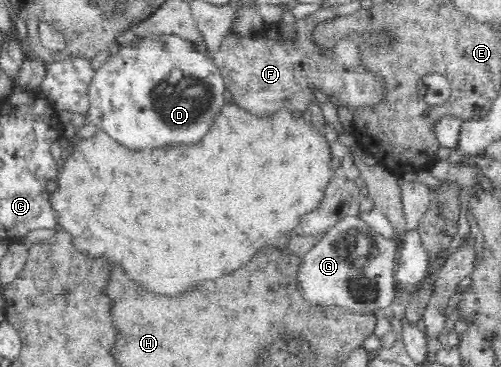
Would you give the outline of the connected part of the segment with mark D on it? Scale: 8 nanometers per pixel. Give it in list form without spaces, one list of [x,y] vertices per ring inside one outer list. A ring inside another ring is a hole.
[[[150,35],[110,55],[105,64],[96,69],[87,90],[88,120],[99,130],[109,134],[119,144],[136,151],[173,143],[192,143],[208,131],[214,114],[222,108],[224,81],[220,69],[207,53],[196,52],[186,39],[174,35]]]

